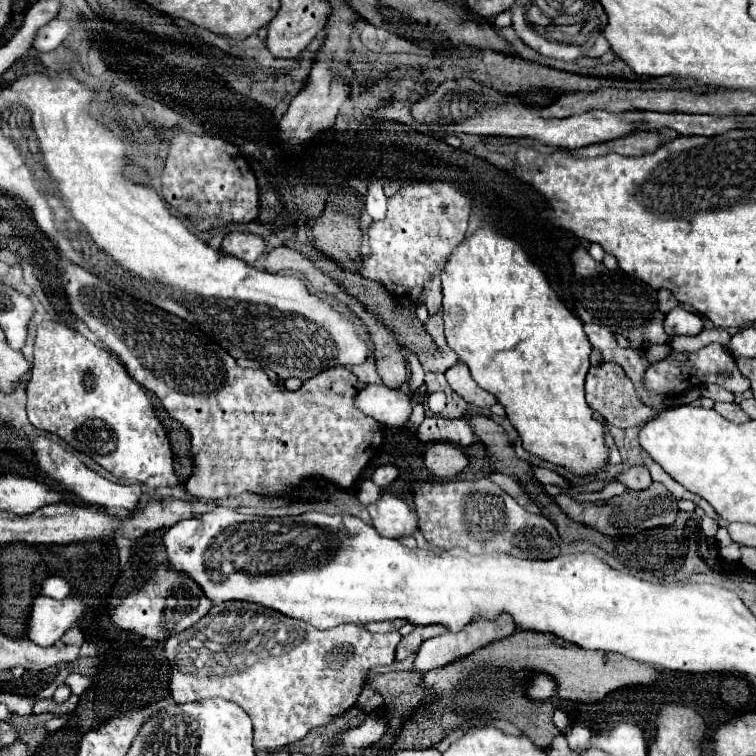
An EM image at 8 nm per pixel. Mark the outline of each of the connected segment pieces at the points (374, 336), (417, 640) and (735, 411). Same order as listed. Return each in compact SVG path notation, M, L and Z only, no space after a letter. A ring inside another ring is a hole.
M362 306L362 312L356 314L362 324L366 326L366 332L374 344L374 358L376 358L376 370L382 378L382 382L388 388L400 388L408 378L408 368L402 358L402 348L394 340L394 336Z
M416 626L408 636L404 636L400 640L400 644L396 648L396 660L404 660L406 656L414 654L424 640L434 638L438 634L444 634L444 632L446 632L444 626L426 626L426 628L424 626Z
M716 404L714 406L714 410L718 412L718 414L722 414L726 420L730 420L730 422L748 422L750 418L748 418L748 414L744 414L744 410L738 406L738 404Z

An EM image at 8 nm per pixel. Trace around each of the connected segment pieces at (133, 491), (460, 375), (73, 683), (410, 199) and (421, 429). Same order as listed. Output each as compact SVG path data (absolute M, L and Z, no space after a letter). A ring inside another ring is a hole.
M38 436L34 440L30 440L32 446L34 446L34 452L38 456L38 466L50 476L54 478L60 486L64 486L70 494L74 494L80 502L84 504L96 504L96 506L102 506L110 512L116 512L116 514L128 514L132 512L138 502L140 502L140 496L142 496L142 490L140 490L140 484L116 484L116 482L110 482L106 478L102 478L100 474L92 472L90 468L86 468L72 452L64 450L60 444L52 442L50 438L44 438L44 436Z
M456 362L452 368L448 368L446 380L452 386L452 390L458 392L468 404L474 404L478 408L490 408L492 404L496 404L496 398L490 392L482 390L474 382L474 378L472 378L472 374L464 362Z
M74 672L74 674L68 674L62 684L66 684L72 690L72 694L82 694L90 686L90 680L84 674Z
M428 182L428 184L408 184L402 186L390 200L388 200L388 216L380 222L372 222L364 234L368 236L372 254L362 258L362 276L370 280L378 280L386 286L386 290L400 302L426 302L428 312L436 314L442 306L442 288L440 288L440 272L444 262L452 254L452 250L464 240L468 228L472 200L454 188L448 182Z
M428 416L416 430L422 442L450 442L456 446L470 446L476 436L466 418L448 420L442 416Z

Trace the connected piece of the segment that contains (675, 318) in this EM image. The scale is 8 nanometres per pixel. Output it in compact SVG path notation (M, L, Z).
M678 306L666 314L664 330L668 336L696 336L704 330L704 322L696 312L688 312Z

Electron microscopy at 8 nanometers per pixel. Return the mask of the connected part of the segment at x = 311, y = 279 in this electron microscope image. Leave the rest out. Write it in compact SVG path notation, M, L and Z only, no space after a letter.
M278 246L274 248L270 254L266 254L262 260L256 262L256 266L264 272L294 272L298 274L300 278L304 278L312 290L316 294L326 294L326 296L334 296L332 292L324 290L324 280L326 280L326 274L322 274L320 270L314 268L314 264L302 256L300 252L292 252L290 248L284 248L284 246Z

